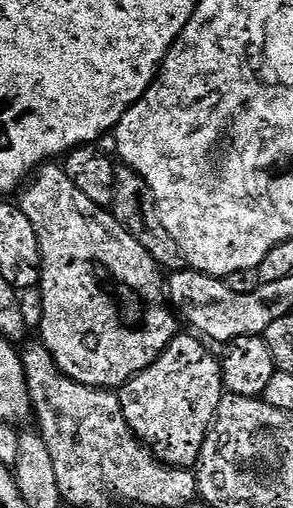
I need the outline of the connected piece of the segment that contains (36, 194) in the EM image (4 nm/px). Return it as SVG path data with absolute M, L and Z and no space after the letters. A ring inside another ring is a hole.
M43 164L25 182L21 193L20 208L24 215L28 215L28 223L32 223L32 231L36 233L42 264L36 286L37 292L42 292L42 322L38 325L42 332L40 343L52 355L56 367L60 367L60 371L64 371L64 375L76 383L84 383L93 389L117 390L140 371L147 369L165 351L173 337L178 336L180 321L169 308L150 309L143 315L139 329L125 329L118 318L117 307L110 302L109 295L98 282L98 269L103 269L108 276L115 277L120 284L138 293L154 293L158 289L159 266L154 264L152 255L148 255L148 251L144 251L144 247L140 247L132 234L114 218L109 208L92 203L92 199L88 199L88 195L84 195L84 191L80 191L72 179L68 179L61 164Z

